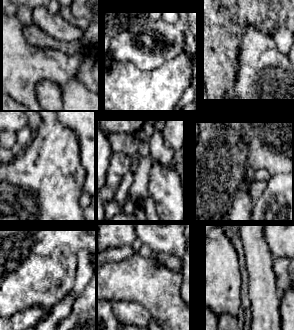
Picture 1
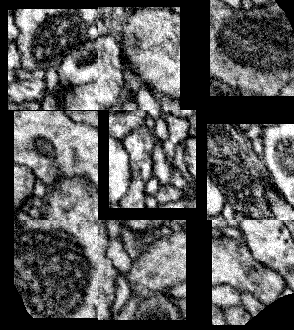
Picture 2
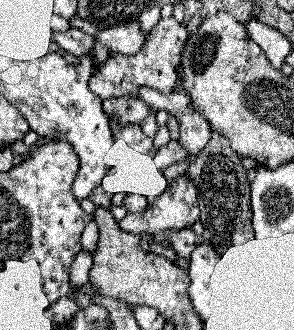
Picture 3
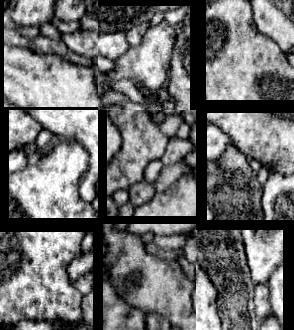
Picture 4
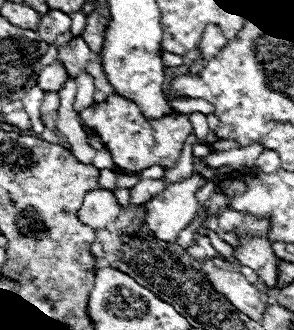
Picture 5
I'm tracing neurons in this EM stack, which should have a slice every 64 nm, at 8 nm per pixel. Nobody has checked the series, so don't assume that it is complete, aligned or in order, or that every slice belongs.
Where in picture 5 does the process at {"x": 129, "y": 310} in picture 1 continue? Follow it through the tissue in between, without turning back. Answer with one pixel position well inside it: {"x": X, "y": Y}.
{"x": 283, "y": 251}

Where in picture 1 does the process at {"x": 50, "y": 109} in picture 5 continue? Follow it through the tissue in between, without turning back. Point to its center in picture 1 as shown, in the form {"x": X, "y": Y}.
{"x": 139, "y": 102}

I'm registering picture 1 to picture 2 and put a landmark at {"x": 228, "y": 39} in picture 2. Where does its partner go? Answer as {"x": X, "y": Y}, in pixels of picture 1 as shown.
{"x": 263, "y": 80}

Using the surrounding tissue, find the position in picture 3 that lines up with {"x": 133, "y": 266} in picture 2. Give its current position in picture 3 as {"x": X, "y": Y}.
{"x": 97, "y": 264}

